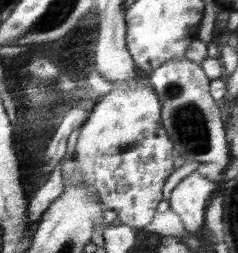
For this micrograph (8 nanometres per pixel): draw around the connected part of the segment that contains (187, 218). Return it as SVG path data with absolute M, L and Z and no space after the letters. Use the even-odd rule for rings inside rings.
M196 171L187 175L169 195L170 209L179 215L187 233L196 232L203 225L205 207L216 195L217 183Z

